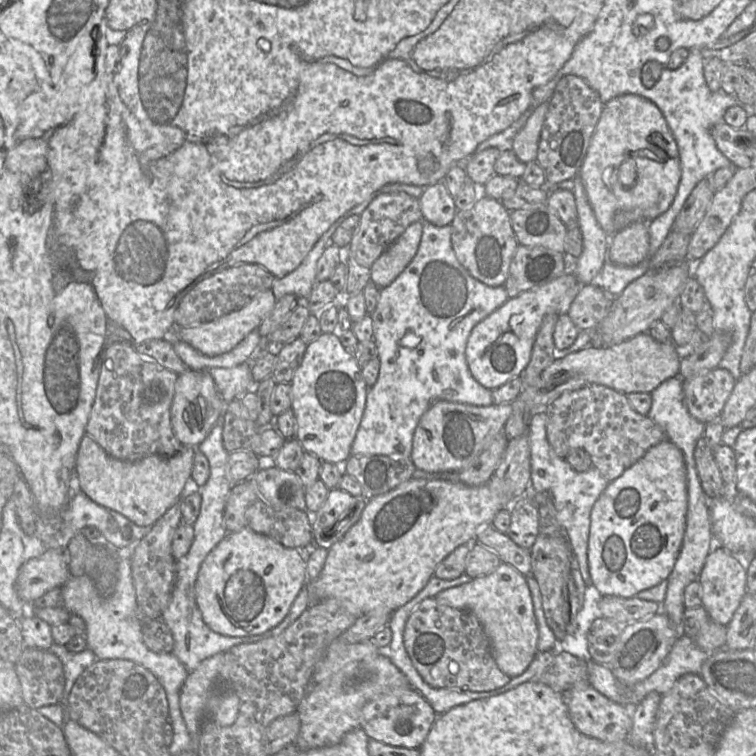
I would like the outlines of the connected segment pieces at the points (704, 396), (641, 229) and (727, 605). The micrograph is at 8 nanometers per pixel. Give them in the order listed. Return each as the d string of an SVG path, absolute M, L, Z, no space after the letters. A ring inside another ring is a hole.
M720 367L683 380L684 403L689 414L705 424L719 419L737 381Z
M635 222L610 238L607 259L617 265L634 266L645 259L648 250L648 222Z
M720 545L709 551L703 568L698 576L702 589L701 605L711 620L727 626L747 592L746 563L742 558L730 553Z

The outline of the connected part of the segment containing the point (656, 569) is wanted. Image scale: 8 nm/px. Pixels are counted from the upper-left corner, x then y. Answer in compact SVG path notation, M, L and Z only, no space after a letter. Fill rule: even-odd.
M666 440L651 447L640 460L610 482L594 503L588 539L588 565L592 585L602 596L630 598L667 579L682 544L686 513L687 475L684 456L674 443Z

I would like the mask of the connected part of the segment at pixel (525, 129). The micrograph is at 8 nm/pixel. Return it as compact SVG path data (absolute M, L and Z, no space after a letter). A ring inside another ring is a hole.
M548 102L537 106L509 145L518 159L524 163L536 161L540 134L547 111Z

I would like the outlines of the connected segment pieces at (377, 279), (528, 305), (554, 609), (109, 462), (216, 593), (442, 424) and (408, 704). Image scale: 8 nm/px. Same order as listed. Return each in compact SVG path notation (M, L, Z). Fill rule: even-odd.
M422 221L411 224L372 264L370 281L380 289L390 285L411 262L421 241L422 226Z
M564 272L542 286L509 297L504 304L477 323L468 337L465 349L467 365L473 378L483 387L494 390L514 377L520 377L530 361L543 318L553 312L566 313L581 285L573 273Z
M538 534L537 539L530 549L532 575L537 580L541 595L544 616L547 625L558 641L562 641L566 635L566 623L563 618L563 596L562 587L570 573L570 563L573 556L571 543L568 535L549 536Z
M85 434L77 452L73 488L82 491L95 503L120 513L137 526L150 526L173 504L182 499L190 485L196 485L191 478L196 447L183 446L173 456L149 455L135 461L123 461L110 456L89 435Z
M250 529L228 532L202 562L196 583L196 603L206 625L216 633L231 637L262 634L279 625L307 583L306 553L288 548Z
M439 401L421 416L410 458L417 469L426 472L460 472L478 458L496 435L504 432L511 412L511 403L484 407Z
M398 687L374 696L363 706L360 727L370 739L391 746L419 749L437 716L429 702L416 689Z

